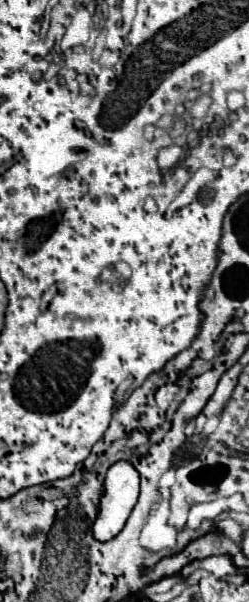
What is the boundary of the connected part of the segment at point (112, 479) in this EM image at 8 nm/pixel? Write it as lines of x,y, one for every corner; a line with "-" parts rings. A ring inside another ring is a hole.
117,461
109,467
93,523
93,537
97,541
109,541
123,529
137,503
139,491
140,476
129,461

